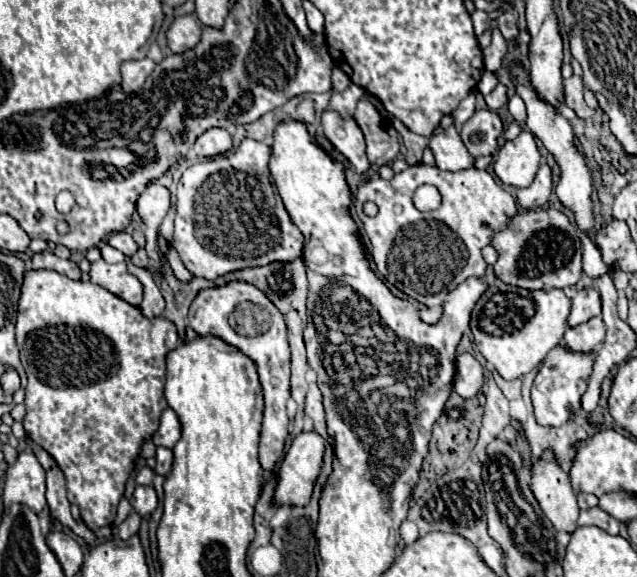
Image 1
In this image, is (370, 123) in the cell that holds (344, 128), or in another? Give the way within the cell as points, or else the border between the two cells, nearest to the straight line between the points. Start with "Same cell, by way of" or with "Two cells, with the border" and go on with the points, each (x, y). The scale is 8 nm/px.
Two cells, with the border (353, 116), (365, 136), (367, 159), (370, 161), (372, 168)

